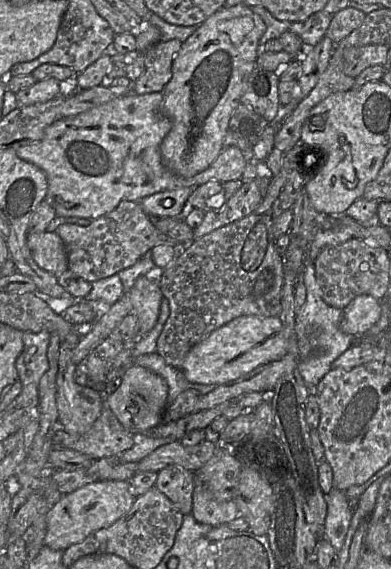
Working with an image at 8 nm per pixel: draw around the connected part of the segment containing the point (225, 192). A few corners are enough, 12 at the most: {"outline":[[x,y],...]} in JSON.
{"outline":[[211,180],[192,190],[188,208],[222,207],[243,181]]}

